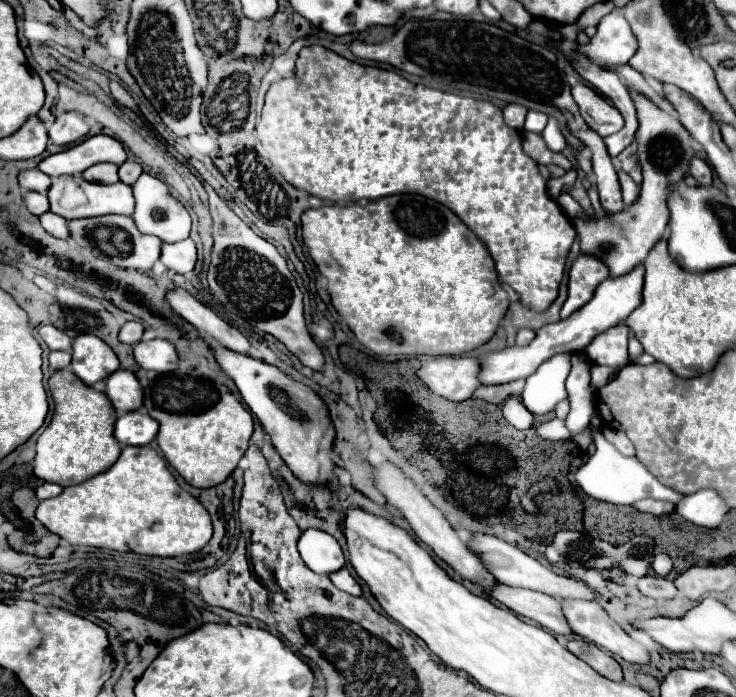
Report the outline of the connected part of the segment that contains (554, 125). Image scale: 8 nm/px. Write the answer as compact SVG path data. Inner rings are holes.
M554 116L548 120L548 124L546 124L544 132L542 132L542 138L546 140L550 150L554 150L554 152L564 152L566 150L566 140L564 140L560 124L558 124L558 120Z

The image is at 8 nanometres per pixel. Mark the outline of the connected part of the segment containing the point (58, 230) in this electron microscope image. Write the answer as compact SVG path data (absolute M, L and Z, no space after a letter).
M46 212L40 216L40 222L44 226L46 232L50 232L52 236L56 238L68 238L70 236L70 230L68 230L68 220L54 214L54 212Z

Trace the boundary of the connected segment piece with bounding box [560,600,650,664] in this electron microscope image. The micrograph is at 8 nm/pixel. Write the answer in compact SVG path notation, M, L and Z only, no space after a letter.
M560 600L562 608L564 608L564 616L568 620L568 624L572 626L574 634L582 636L584 640L590 640L592 644L600 646L600 648L606 648L608 652L612 654L618 654L622 656L626 662L632 662L632 664L648 664L650 662L650 652L646 646L642 646L640 642L632 640L620 624L616 624L596 602L584 602L584 600Z

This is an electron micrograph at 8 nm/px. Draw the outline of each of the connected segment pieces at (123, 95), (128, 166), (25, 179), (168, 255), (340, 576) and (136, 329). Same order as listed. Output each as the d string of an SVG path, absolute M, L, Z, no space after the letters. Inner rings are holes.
M110 82L110 90L112 90L112 96L114 96L114 100L116 102L120 102L122 106L126 106L126 108L130 108L130 110L134 110L134 112L138 112L138 106L136 106L136 102L132 100L132 96L120 86L120 82Z
M126 160L126 162L120 166L118 174L120 174L120 180L122 180L124 184L134 184L134 182L138 180L138 176L142 174L142 166L136 164L136 162L132 162L132 160Z
M38 168L20 172L18 180L20 180L20 186L24 190L32 190L32 192L46 192L50 188L50 182L52 182L52 178L42 174Z
M190 238L176 242L176 244L164 244L160 260L162 260L162 264L166 264L166 268L170 268L178 274L190 274L198 260L196 246Z
M340 568L340 570L332 572L332 574L330 574L330 580L332 580L332 584L334 584L336 588L340 588L340 590L352 594L352 596L362 596L360 584L350 576L348 568Z
M126 322L122 328L120 328L120 334L118 338L124 342L124 344L136 344L140 338L142 338L142 324L140 322Z

